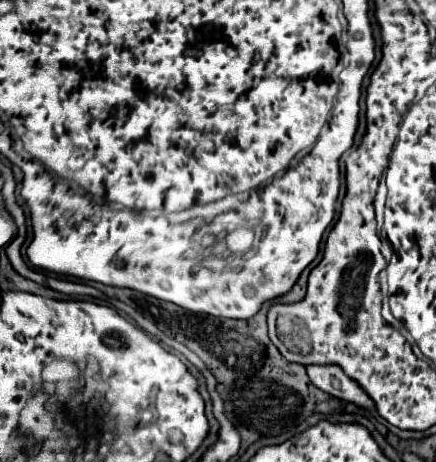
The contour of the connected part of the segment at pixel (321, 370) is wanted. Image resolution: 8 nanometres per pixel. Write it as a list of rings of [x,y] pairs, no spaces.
[[[307,365],[305,369],[307,369],[309,379],[321,391],[325,391],[325,393],[337,397],[337,399],[353,401],[353,403],[357,403],[357,405],[361,405],[365,409],[375,411],[375,403],[365,393],[365,389],[355,379],[345,375],[339,365]]]

